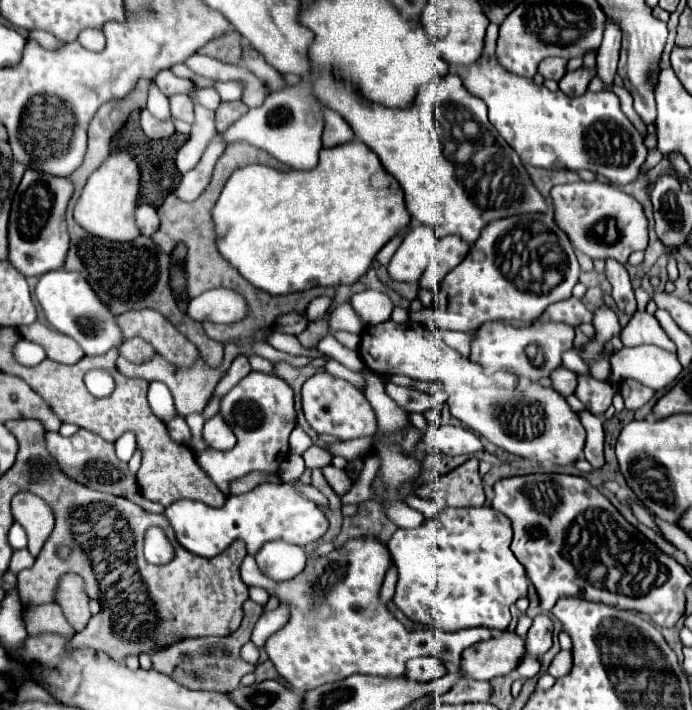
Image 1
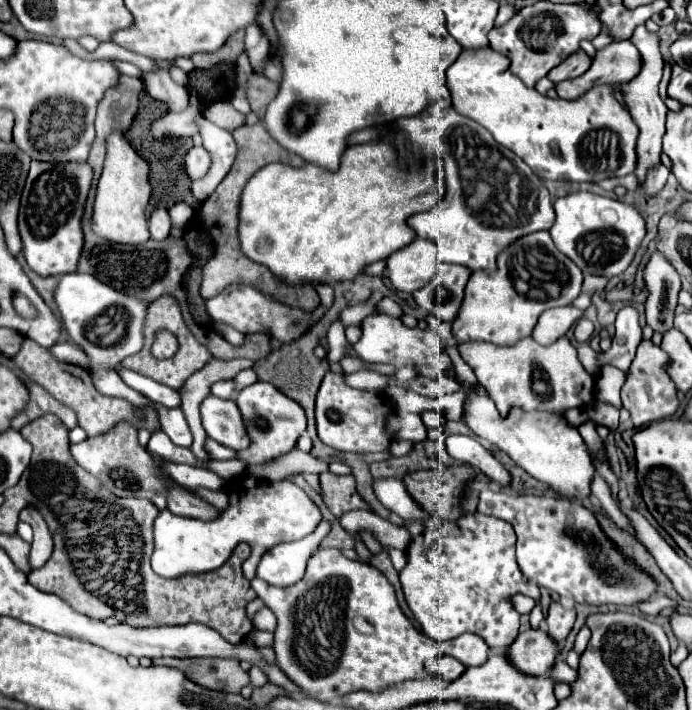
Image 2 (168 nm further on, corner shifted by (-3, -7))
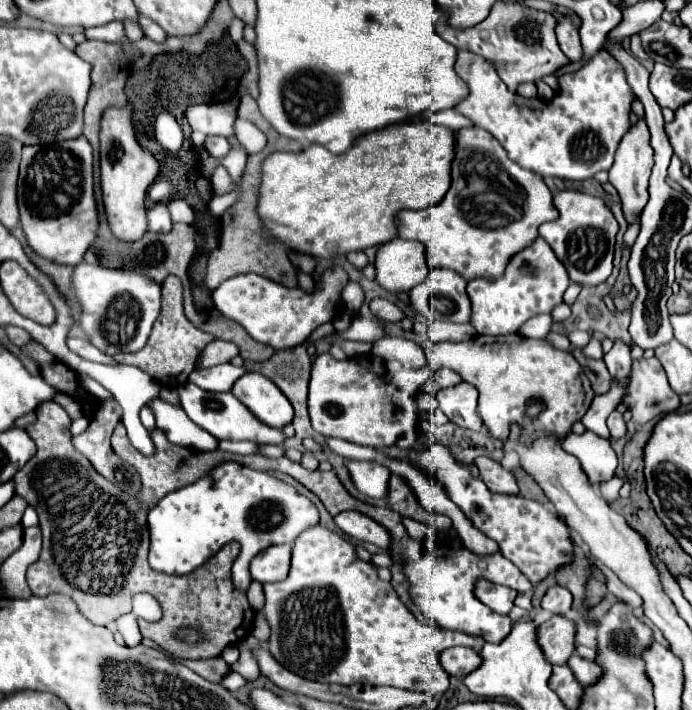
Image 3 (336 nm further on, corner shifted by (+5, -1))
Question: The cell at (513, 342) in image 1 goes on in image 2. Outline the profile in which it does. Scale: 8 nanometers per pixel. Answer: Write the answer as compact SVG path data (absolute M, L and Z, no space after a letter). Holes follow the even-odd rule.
M525 337L517 341L513 347L501 347L483 341L465 341L457 345L463 361L473 369L479 385L489 393L499 413L507 417L511 407L519 407L525 411L549 411L565 415L567 409L585 409L595 401L595 381L585 371L585 367L577 359L577 351L567 337L559 337L555 343L543 347L533 341L533 337ZM535 371L541 373L541 379L547 387L545 393L533 391Z

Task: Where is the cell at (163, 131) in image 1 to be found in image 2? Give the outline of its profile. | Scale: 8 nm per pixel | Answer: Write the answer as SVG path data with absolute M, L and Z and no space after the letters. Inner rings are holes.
M189 105L185 111L181 113L167 113L165 117L157 119L151 127L153 137L155 139L163 139L163 137L193 137L199 133L197 129L197 117L199 117L199 109Z

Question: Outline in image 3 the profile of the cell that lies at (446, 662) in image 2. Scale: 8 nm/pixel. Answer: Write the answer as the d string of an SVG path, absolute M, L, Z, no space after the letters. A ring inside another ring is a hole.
M451 647L445 649L439 657L443 671L447 671L447 675L451 677L465 677L469 675L469 671L479 667L479 653L467 647Z

